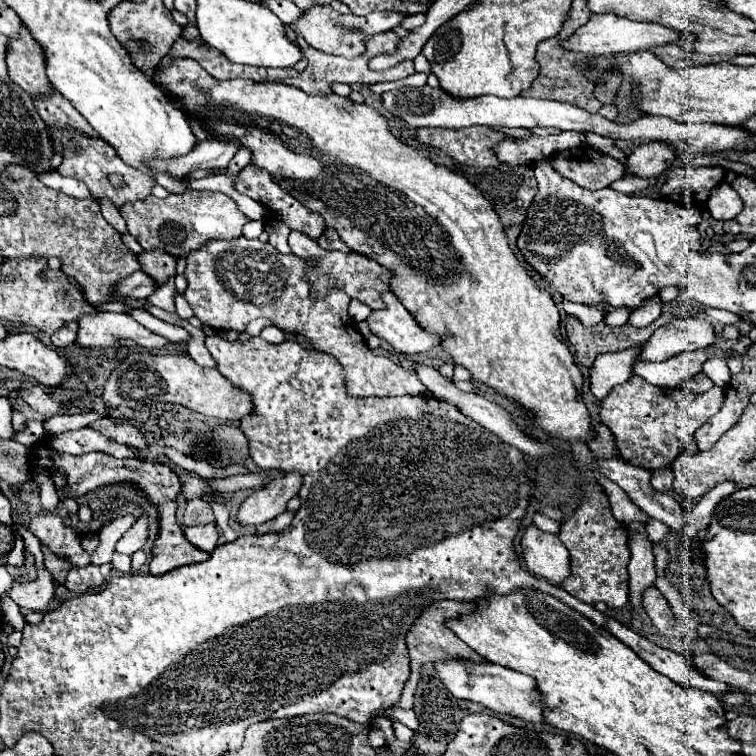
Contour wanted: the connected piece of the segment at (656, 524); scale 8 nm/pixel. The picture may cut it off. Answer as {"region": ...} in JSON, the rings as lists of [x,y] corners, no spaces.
{"region":[[[649,518],[649,520],[647,520],[647,534],[649,534],[651,542],[659,544],[659,542],[663,540],[663,536],[667,534],[667,526],[665,526],[663,522],[659,522],[659,520]]]}

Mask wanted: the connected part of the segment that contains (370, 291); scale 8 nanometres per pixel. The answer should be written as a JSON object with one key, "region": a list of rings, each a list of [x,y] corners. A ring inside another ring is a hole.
{"region":[[[291,230],[291,234],[289,234],[289,246],[291,246],[291,250],[293,250],[295,256],[299,256],[301,260],[313,264],[305,272],[313,300],[323,300],[333,290],[343,290],[351,300],[359,300],[359,302],[367,304],[373,310],[385,306],[381,302],[381,292],[389,290],[391,272],[385,272],[385,268],[381,268],[375,260],[371,260],[371,258],[367,258],[367,256],[363,256],[359,252],[353,252],[353,250],[351,252],[341,252],[341,250],[323,248],[319,244],[319,240],[307,236],[301,230]]]}

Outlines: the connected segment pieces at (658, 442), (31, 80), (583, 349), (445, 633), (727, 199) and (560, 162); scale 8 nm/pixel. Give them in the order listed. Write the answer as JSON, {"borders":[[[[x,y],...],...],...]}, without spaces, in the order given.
{"borders":[[[[633,374],[627,382],[609,392],[601,404],[599,416],[615,434],[615,444],[625,462],[655,470],[659,466],[673,466],[679,454],[697,452],[693,434],[707,418],[717,414],[723,400],[725,390],[719,386],[695,396],[683,388],[657,388]]],[[[25,24],[19,28],[19,36],[9,40],[7,50],[7,66],[9,76],[15,84],[19,84],[25,92],[31,96],[49,92],[49,80],[45,74],[45,62],[43,62],[43,50],[39,44],[31,38]]],[[[661,314],[653,324],[649,324],[647,328],[633,328],[629,324],[625,326],[617,326],[611,328],[605,322],[599,322],[593,328],[583,328],[579,324],[577,318],[567,316],[565,320],[565,330],[569,336],[569,342],[575,346],[579,362],[587,368],[591,368],[591,364],[595,362],[595,358],[599,354],[607,354],[607,352],[621,352],[625,348],[631,348],[635,344],[645,344],[649,340],[649,336],[659,328],[665,326],[667,322],[671,322],[675,316],[673,314]]],[[[439,600],[439,602],[433,602],[431,606],[427,606],[421,616],[413,622],[413,628],[407,632],[407,648],[409,648],[409,658],[411,658],[411,674],[409,680],[406,682],[403,690],[401,700],[399,703],[392,706],[392,708],[412,709],[414,705],[414,696],[417,688],[417,684],[420,678],[421,664],[427,664],[427,662],[439,662],[439,660],[453,660],[453,658],[467,658],[467,660],[483,660],[479,654],[475,654],[471,648],[467,648],[465,642],[461,642],[451,630],[447,630],[443,626],[443,620],[445,618],[453,618],[453,616],[461,616],[461,614],[467,614],[475,610],[473,604],[467,604],[467,602],[457,602],[457,600]]],[[[721,182],[711,190],[707,208],[709,208],[709,214],[717,220],[731,220],[743,210],[743,204],[741,204],[739,194],[735,194],[731,186]]],[[[589,146],[555,152],[551,156],[553,168],[581,188],[599,190],[625,176],[625,168],[611,156],[605,156]]]]}

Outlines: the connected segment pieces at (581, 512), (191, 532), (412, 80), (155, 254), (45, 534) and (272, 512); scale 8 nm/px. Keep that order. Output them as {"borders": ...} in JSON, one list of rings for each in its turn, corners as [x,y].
{"borders":[[[[599,486],[585,488],[583,504],[567,522],[563,522],[559,538],[567,546],[571,560],[571,574],[561,582],[561,588],[585,604],[605,602],[609,608],[623,608],[629,594],[627,532],[623,524],[613,518],[607,496]]],[[[211,522],[211,524],[203,524],[203,526],[191,526],[191,528],[185,528],[185,536],[191,544],[195,544],[197,548],[205,550],[205,552],[213,552],[215,546],[217,546],[217,524]]],[[[415,72],[413,76],[395,82],[395,88],[401,88],[401,86],[415,86],[415,88],[421,88],[421,86],[425,86],[425,84],[427,84],[427,74],[419,74],[419,72]]],[[[155,248],[155,250],[143,250],[139,256],[137,256],[139,264],[141,264],[141,270],[145,274],[149,274],[155,282],[159,282],[159,286],[175,274],[175,258],[171,254],[167,254],[165,250],[161,248]]],[[[55,514],[31,518],[29,530],[47,550],[67,560],[71,566],[85,566],[91,562],[91,556],[81,548],[81,536],[75,534],[75,530],[67,530],[63,520]]],[[[285,474],[283,478],[273,480],[269,486],[251,494],[237,512],[237,522],[241,526],[257,526],[285,512],[285,506],[291,498],[297,496],[301,486],[299,474]]]]}

